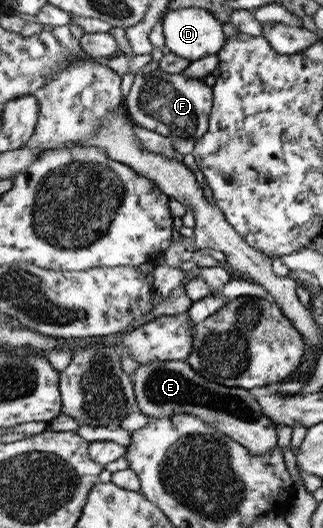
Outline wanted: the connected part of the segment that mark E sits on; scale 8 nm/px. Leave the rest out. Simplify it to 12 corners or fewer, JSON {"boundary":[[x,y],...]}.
{"boundary":[[185,360],[132,375],[151,417],[199,416],[251,455],[277,446],[252,391],[205,379]]}

